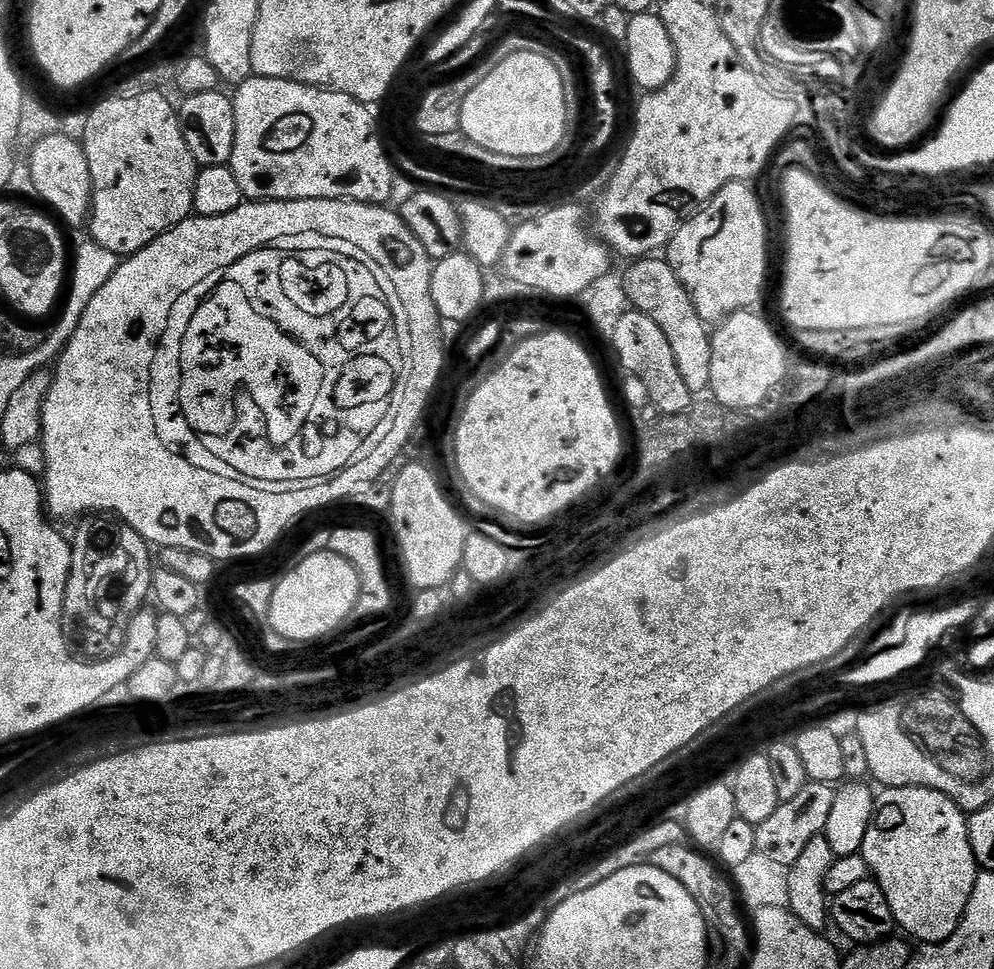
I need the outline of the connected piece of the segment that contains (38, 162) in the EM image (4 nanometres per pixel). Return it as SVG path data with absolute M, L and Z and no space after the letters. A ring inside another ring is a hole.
M44 134L39 139L28 160L28 172L32 175L37 194L57 212L55 215L61 221L64 219L68 224L87 225L92 210L92 179L83 143L63 134Z

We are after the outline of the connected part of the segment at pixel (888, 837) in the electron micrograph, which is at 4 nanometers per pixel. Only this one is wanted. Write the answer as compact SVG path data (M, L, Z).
M884 788L881 793L876 796L876 809L859 855L864 858L871 879L876 881L882 894L886 894L897 929L913 941L920 940L921 945L941 944L943 940L949 940L963 922L970 894L974 894L976 885L978 869L968 837L968 816L938 790Z

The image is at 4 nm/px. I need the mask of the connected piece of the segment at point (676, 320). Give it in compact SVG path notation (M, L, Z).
M653 254L643 258L636 258L625 272L622 272L626 298L635 311L646 314L662 329L670 341L670 350L674 354L674 363L682 374L682 382L693 394L704 394L711 389L710 358L712 357L712 332L709 325L700 317L698 310L694 310L694 302L682 286L678 274L667 262L667 259Z

